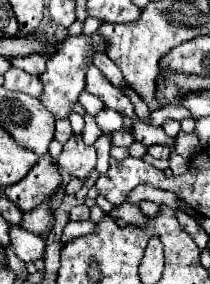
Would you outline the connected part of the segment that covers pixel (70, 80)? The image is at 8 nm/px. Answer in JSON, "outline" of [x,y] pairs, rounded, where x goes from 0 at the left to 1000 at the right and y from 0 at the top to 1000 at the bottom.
{"outline":[[[452,116],[443,130],[405,130],[405,123],[319,130],[300,144],[290,173],[262,194],[243,194],[243,208],[224,215],[224,250],[195,264],[195,285],[205,285],[205,306],[214,306],[195,349],[205,349],[214,384],[233,384],[233,398],[252,398],[262,426],[310,419],[348,398],[348,370],[367,363],[386,320],[405,313],[405,250],[433,229],[452,173],[500,180],[500,151],[471,130],[471,116]]]}

